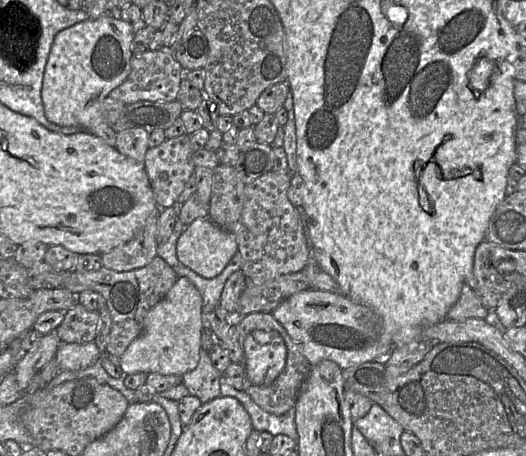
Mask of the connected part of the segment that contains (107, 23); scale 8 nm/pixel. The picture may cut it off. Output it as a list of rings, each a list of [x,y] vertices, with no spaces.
[[[114,17],[88,18],[57,33],[45,65],[41,89],[46,118],[59,126],[81,127],[115,147],[116,132],[103,116],[103,101],[131,72],[134,36],[129,23]]]

